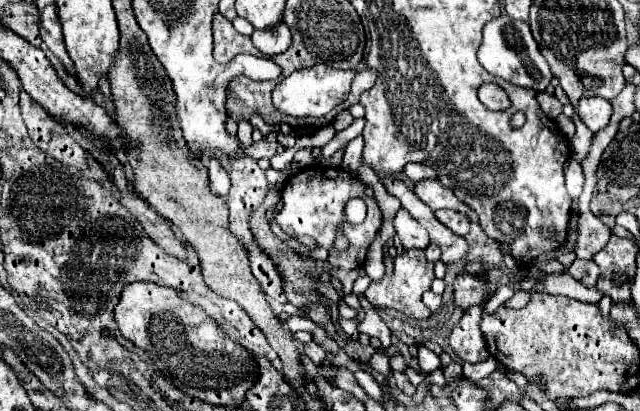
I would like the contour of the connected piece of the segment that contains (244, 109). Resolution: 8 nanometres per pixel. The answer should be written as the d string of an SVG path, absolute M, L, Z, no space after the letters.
M234 78L228 84L228 102L226 102L226 110L228 116L238 124L240 120L250 122L250 118L254 114L260 114L262 120L268 126L278 128L280 124L288 124L292 128L320 128L330 124L338 110L332 110L328 116L324 118L292 118L286 116L282 112L278 112L272 102L270 102L270 92L272 88L278 84L278 80L270 80L270 82L254 82L250 78Z

